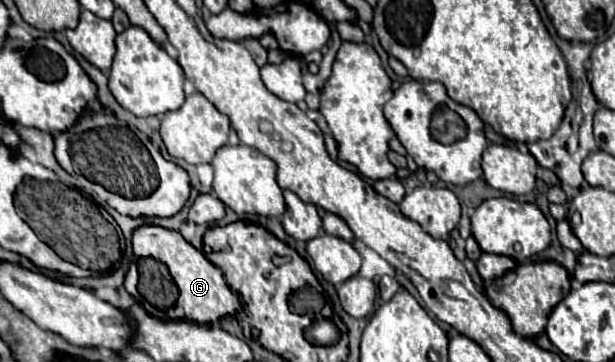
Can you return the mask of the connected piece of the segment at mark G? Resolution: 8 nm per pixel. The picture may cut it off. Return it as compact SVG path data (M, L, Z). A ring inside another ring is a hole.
M140 225L138 229L132 231L132 251L134 251L134 257L136 257L136 259L140 259L140 257L160 259L160 261L168 267L168 271L170 271L170 275L172 275L176 287L178 287L178 301L176 301L176 305L170 307L170 309L166 309L166 311L156 311L156 313L152 313L152 315L158 315L158 317L162 317L162 319L174 319L174 321L178 321L178 319L190 319L190 321L196 321L196 323L218 323L218 319L220 319L222 315L234 315L234 313L238 313L238 309L240 309L240 299L238 299L238 295L228 287L228 283L226 283L222 271L220 271L216 265L212 265L212 263L204 257L202 251L194 249L188 241L184 241L178 231L170 231L170 229L158 227L158 225Z

